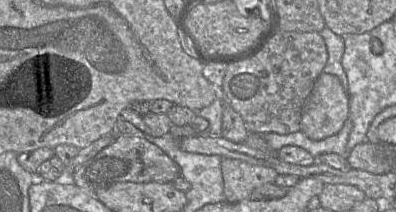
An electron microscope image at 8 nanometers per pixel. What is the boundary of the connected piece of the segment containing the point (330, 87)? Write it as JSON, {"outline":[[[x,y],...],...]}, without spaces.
{"outline":[[[322,72],[316,79],[301,113],[301,131],[312,140],[339,132],[349,117],[349,97],[340,79]]]}

